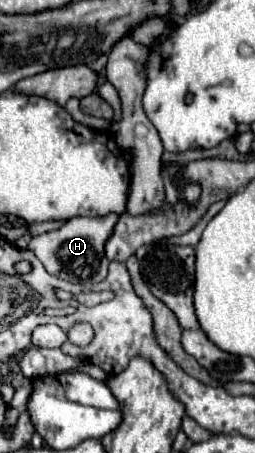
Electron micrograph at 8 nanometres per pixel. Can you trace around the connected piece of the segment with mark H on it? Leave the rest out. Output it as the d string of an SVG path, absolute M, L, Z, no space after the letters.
M107 214L101 218L71 218L59 230L39 234L29 240L29 250L39 258L45 270L61 280L91 286L101 282L107 276L109 260L105 256L105 240L111 236L111 230L117 222L117 214Z

